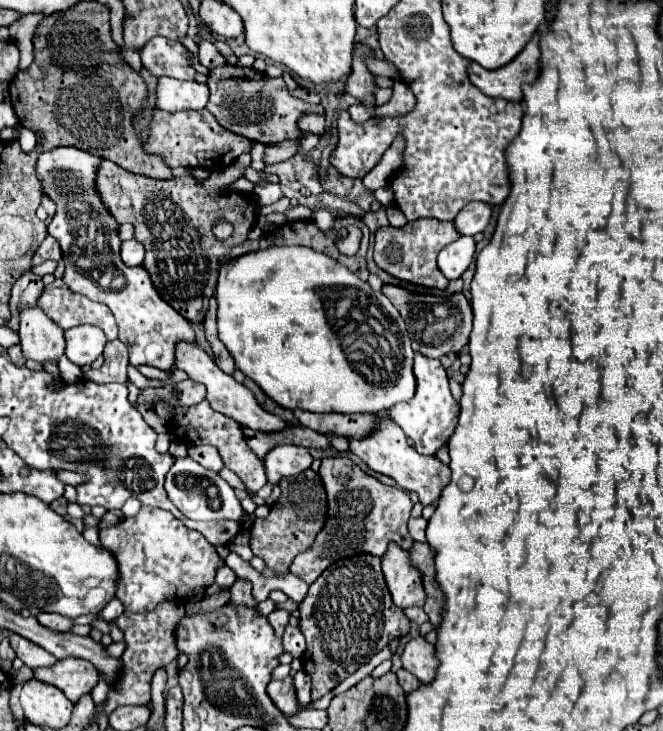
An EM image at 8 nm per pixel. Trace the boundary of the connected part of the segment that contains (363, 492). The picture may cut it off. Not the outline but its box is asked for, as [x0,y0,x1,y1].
[292,457,414,585]

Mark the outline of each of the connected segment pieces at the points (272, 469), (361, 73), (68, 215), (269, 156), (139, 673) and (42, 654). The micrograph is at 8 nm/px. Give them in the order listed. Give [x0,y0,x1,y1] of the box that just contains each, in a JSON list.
[[256,445,312,499],[346,45,376,107],[36,147,194,371],[264,139,298,163],[104,603,184,715],[10,633,56,669]]

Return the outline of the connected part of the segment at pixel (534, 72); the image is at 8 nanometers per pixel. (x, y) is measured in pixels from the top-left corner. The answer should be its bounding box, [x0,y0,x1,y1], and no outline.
[468,33,540,101]

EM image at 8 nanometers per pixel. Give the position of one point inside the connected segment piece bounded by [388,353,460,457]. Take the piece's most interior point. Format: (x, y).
(430, 417)

